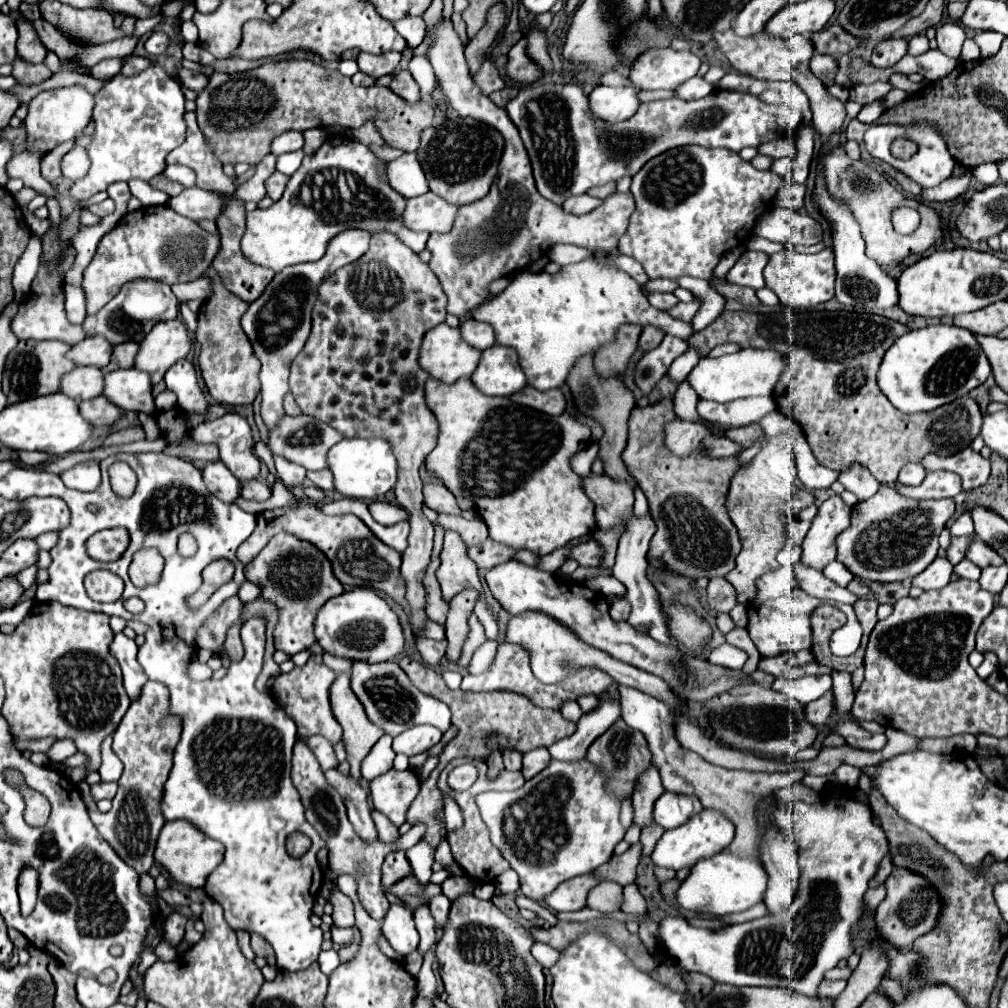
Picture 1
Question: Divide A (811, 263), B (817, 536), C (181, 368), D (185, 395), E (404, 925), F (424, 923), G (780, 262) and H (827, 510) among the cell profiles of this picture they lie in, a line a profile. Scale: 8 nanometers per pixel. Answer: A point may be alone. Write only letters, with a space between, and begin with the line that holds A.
A G
B H
C D
E
F

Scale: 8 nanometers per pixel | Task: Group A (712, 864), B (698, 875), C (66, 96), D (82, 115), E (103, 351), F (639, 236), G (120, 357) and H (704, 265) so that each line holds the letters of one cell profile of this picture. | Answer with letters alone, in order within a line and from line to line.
A B
C D
E
F H
G

